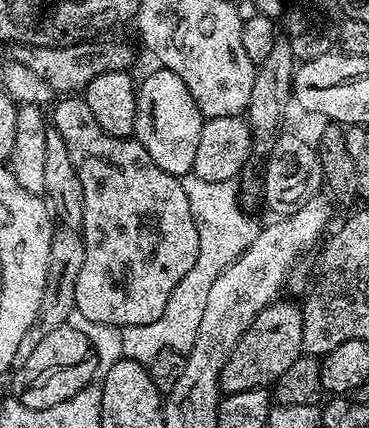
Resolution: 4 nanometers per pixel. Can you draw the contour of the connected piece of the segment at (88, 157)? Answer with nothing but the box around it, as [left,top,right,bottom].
[50,94,198,329]

